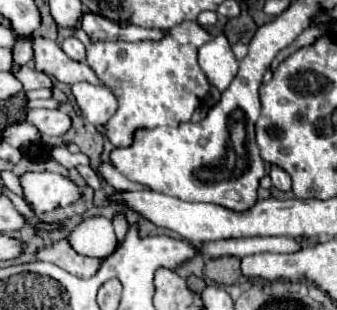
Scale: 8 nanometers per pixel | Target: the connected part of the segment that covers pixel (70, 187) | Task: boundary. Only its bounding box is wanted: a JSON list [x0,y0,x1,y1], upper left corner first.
[20,172,80,216]

